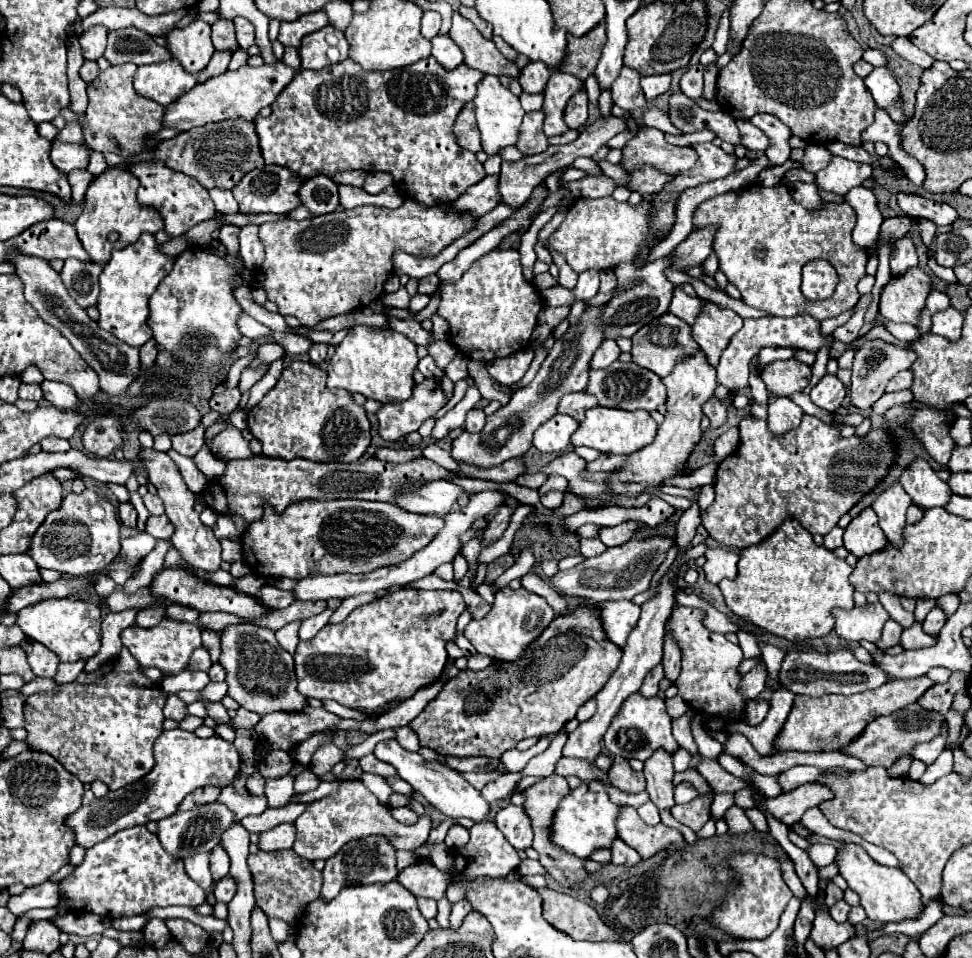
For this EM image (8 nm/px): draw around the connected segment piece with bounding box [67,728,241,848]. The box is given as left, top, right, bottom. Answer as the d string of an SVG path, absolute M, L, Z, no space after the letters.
M175 728L165 730L157 740L157 760L155 768L135 784L127 784L117 792L107 792L107 796L97 798L91 806L81 806L75 814L67 818L67 826L75 830L75 840L83 848L91 848L119 830L147 824L149 820L161 820L175 812L181 800L191 794L195 788L217 786L225 788L241 772L241 756L233 742L227 742L219 736L207 740L195 736L193 732Z

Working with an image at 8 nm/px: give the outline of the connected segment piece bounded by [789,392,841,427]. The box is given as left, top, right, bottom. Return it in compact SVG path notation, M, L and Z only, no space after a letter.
M801 392L793 394L793 396L790 396L789 398L795 404L799 405L803 409L805 414L815 416L830 425L841 427L841 424L837 424L834 421L834 418L832 417L830 412L812 403L809 394Z

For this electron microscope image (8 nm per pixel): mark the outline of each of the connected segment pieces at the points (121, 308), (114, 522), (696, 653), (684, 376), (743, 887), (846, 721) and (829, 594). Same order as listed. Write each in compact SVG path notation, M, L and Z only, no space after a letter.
M143 234L135 244L123 250L115 250L99 276L101 282L101 294L97 300L99 328L109 330L113 336L117 336L129 346L135 348L143 346L151 338L151 330L147 326L149 296L155 292L159 282L171 272L171 268L173 268L173 256L157 252L157 242L151 234Z
M83 490L81 494L67 494L63 504L47 514L45 522L31 538L31 548L27 554L37 562L39 568L51 568L71 576L85 576L103 572L117 558L119 550L121 538L117 510L111 506L111 502L95 492Z
M677 606L669 628L683 650L683 668L675 686L679 688L679 696L689 704L693 712L703 712L705 716L723 718L723 716L737 716L741 718L747 708L747 698L741 694L741 674L739 664L743 660L743 652L737 644L731 644L723 634L713 634L701 624L701 610Z
M695 352L687 356L687 360L681 360L675 364L673 372L663 378L663 384L667 386L667 414L665 422L659 426L655 440L641 448L639 452L631 454L629 460L619 468L619 474L611 478L609 486L613 488L613 494L623 496L639 496L647 486L659 486L665 478L675 476L677 470L687 462L691 450L701 438L701 418L703 418L703 404L715 396L715 388L719 386L719 380L715 376L715 366L707 362L703 352Z
M739 854L731 858L731 866L739 872L739 886L729 890L729 896L713 912L713 922L723 930L737 938L767 938L777 926L779 918L793 898L791 888L785 884L779 862L775 858L767 858L761 854Z
M927 676L911 678L911 680L889 680L887 684L871 690L871 692L859 692L851 696L821 696L821 698L811 698L811 696L795 696L793 710L777 736L777 748L781 752L785 750L839 750L847 742L851 742L855 736L859 736L865 728L865 724L877 716L891 714L895 710L901 710L909 704L913 704L933 682Z
M787 518L763 542L745 548L739 554L737 568L739 574L735 580L719 582L727 608L739 618L791 642L821 638L833 630L833 624L837 636L847 642L877 642L883 624L889 620L887 610L879 602L853 608L855 590L849 584L853 568L825 546L817 546L811 534L793 518Z

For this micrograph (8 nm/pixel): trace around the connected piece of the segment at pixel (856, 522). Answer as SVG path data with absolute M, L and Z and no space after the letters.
M863 508L845 528L845 536L843 536L845 548L855 554L857 558L865 556L865 554L873 554L879 552L881 548L885 548L887 538L883 536L883 530L877 524L877 516L873 508Z

